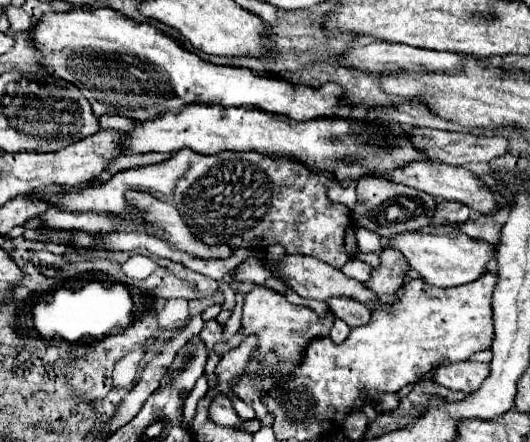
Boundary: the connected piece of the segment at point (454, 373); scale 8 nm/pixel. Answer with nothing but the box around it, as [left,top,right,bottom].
[432,361,490,393]

